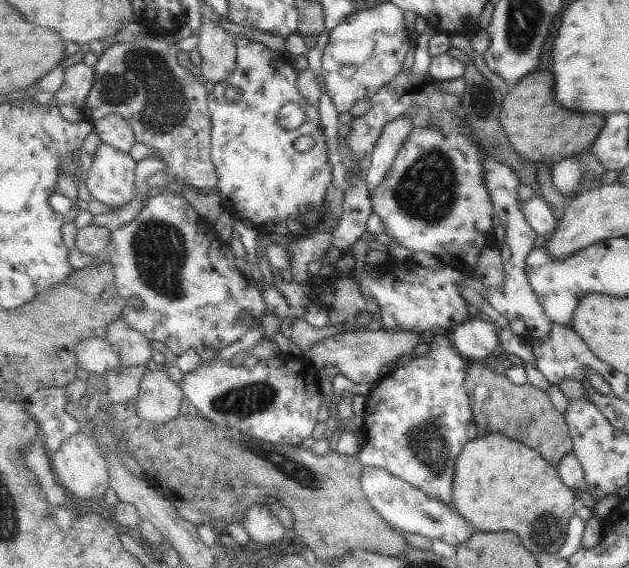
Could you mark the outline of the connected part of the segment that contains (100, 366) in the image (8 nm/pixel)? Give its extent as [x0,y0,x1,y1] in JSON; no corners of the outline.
[76,337,122,378]

